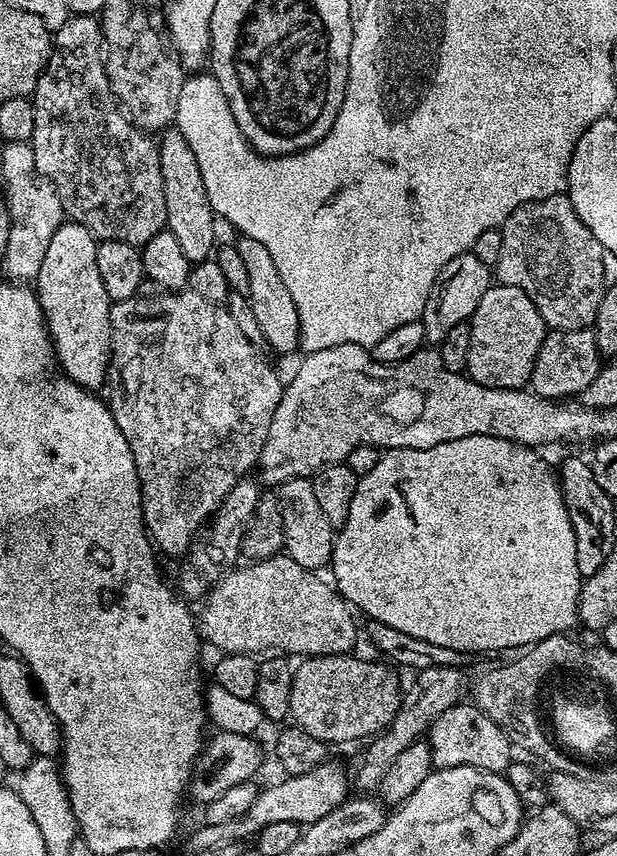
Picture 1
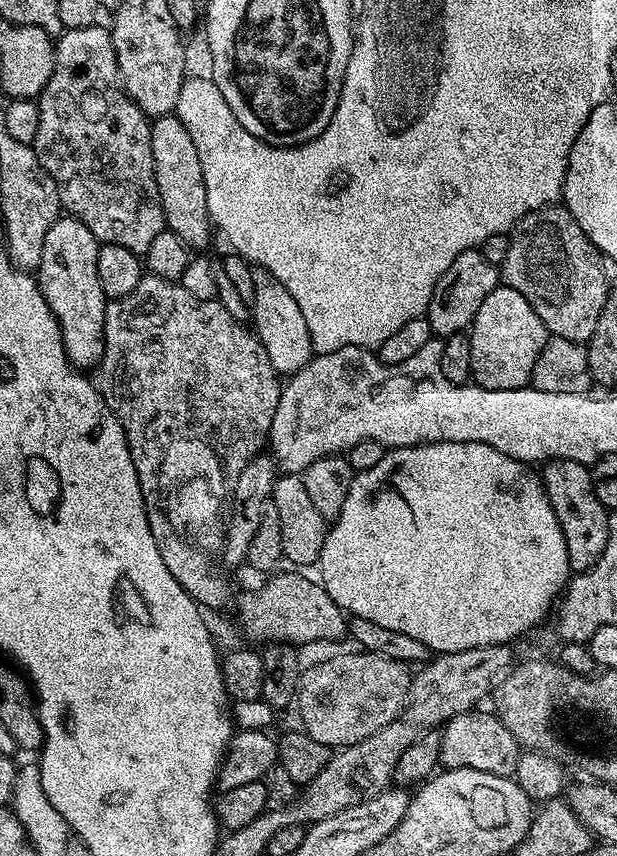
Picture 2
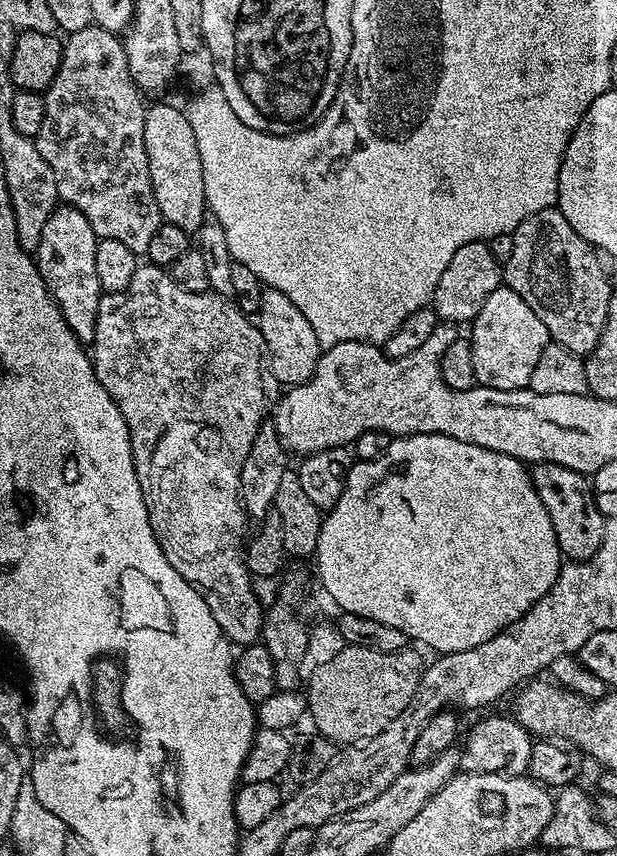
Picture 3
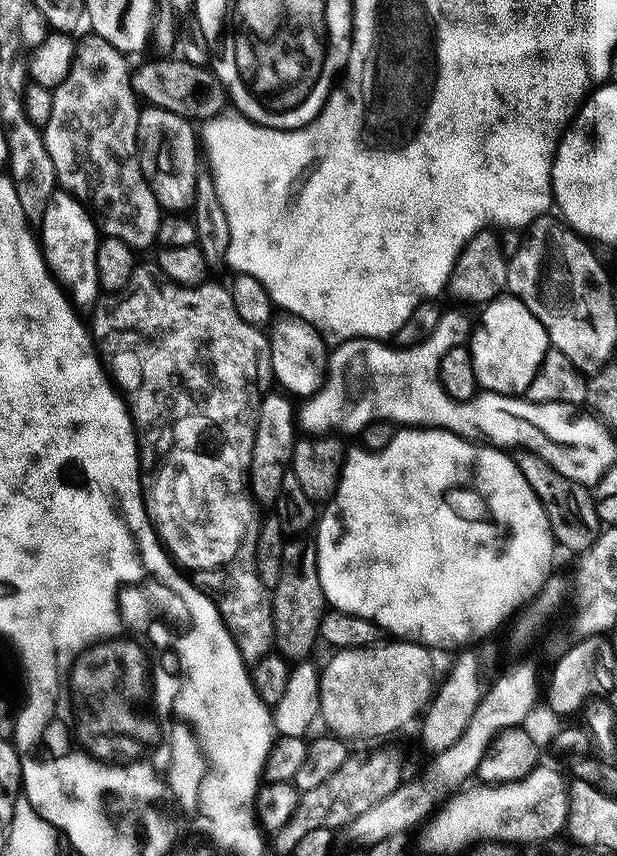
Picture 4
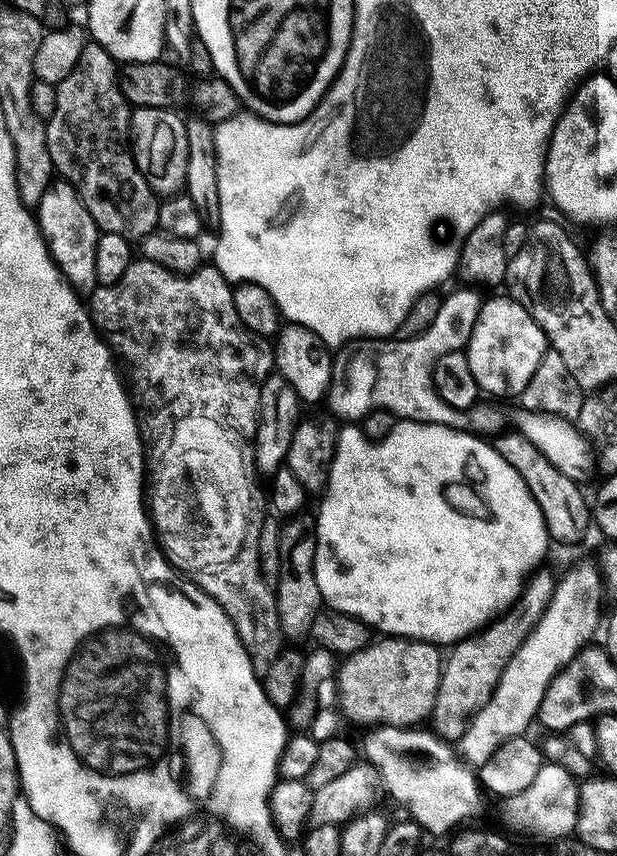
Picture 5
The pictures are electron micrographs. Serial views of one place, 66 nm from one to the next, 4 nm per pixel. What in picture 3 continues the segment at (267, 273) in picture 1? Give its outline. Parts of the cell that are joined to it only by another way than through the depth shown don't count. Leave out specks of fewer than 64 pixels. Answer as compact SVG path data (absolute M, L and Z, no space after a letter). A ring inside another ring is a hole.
M265 287L262 294L262 306L258 306L254 323L260 329L262 338L268 347L268 361L274 378L281 386L304 384L314 374L320 361L321 346L314 326L306 322L306 314L286 298L276 288Z

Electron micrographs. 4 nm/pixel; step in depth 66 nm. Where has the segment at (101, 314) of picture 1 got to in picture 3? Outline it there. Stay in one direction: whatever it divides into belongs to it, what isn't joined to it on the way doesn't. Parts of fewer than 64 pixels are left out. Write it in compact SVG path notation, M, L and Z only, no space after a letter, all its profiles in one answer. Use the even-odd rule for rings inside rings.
M67 206L57 207L50 214L46 227L42 229L42 242L37 246L34 259L40 269L40 277L51 291L62 318L66 318L66 326L80 343L91 345L94 330L98 322L98 302L101 298L98 286L98 273L94 267L94 250L98 237L86 222L86 218L78 210Z

